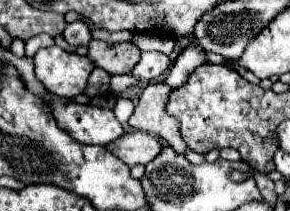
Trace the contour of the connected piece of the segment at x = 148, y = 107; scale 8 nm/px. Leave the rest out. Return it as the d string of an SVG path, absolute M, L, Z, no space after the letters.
M165 82L149 84L143 90L133 116L129 118L129 126L163 138L175 152L183 154L187 150L187 144L183 142L179 128L171 124L173 116L167 114L165 110L169 94L171 94L171 88Z

